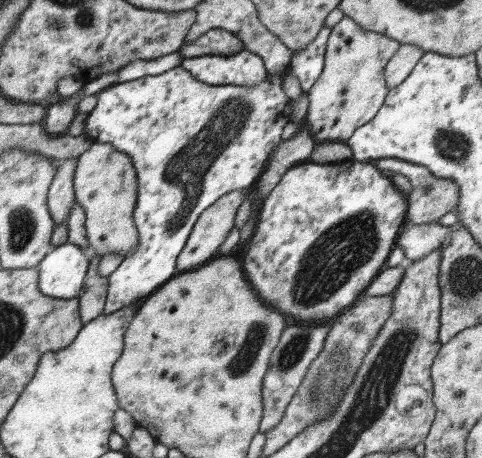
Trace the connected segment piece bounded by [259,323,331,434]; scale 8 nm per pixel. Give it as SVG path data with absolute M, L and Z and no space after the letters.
M330 323L313 324L313 326L288 326L282 336L276 349L270 358L270 365L263 378L263 387L261 390L263 398L263 416L259 425L259 431L266 434L284 417L287 404L292 400L298 390L304 374L308 372L308 366L314 363L314 360L322 353L324 342Z

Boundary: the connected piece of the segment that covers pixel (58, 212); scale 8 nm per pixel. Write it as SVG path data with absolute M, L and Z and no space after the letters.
M76 157L65 158L58 164L55 177L52 179L47 205L52 220L54 221L54 226L66 222L66 217L68 217L72 205L76 203L73 186L76 167Z

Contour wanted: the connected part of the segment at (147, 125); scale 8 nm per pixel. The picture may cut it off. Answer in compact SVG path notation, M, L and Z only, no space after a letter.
M324 25L318 36L310 42L310 45L306 44L306 47L302 47L300 51L291 55L292 60L288 63L286 71L279 75L266 75L266 77L258 82L255 86L234 86L234 85L219 85L209 86L207 83L196 81L194 76L188 72L181 65L174 67L162 74L156 76L145 76L134 81L128 81L124 83L107 83L106 87L97 94L97 104L91 112L88 113L86 119L86 126L84 134L88 136L93 142L96 143L109 143L118 152L127 154L132 161L137 174L137 200L136 208L132 214L134 217L134 225L138 229L138 239L136 244L136 252L134 254L128 254L126 259L118 265L118 268L110 274L108 277L108 288L106 291L106 301L103 310L103 316L109 316L117 310L128 308L138 301L148 298L156 289L159 289L167 280L170 280L174 275L178 274L176 270L176 263L178 255L184 248L188 237L190 236L192 227L195 225L197 218L206 210L210 205L214 204L224 194L232 192L233 190L252 188L255 181L262 174L262 170L266 168L266 162L268 158L272 156L276 144L280 144L283 140L282 132L285 130L286 124L290 121L290 114L292 112L291 98L284 92L283 83L286 76L294 76L294 79L298 82L300 89L303 92L307 92L316 80L319 79L322 69L324 69L324 59L326 58L327 42L331 33L331 28Z

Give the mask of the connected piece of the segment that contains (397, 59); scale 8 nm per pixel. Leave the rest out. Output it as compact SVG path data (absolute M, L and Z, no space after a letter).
M401 43L385 66L384 77L388 89L399 86L410 75L412 69L424 56L425 50L413 43Z

